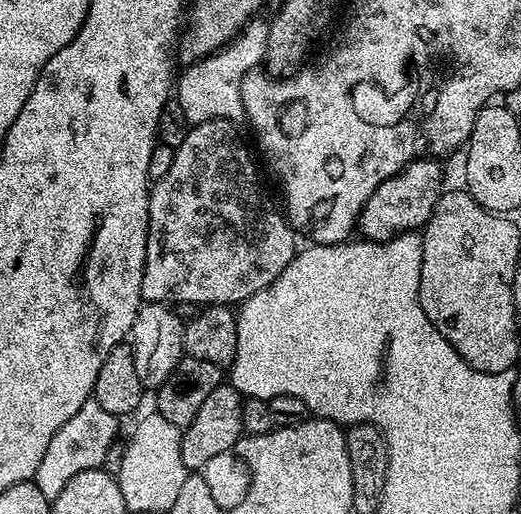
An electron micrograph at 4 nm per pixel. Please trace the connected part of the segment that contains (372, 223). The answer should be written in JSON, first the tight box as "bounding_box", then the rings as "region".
{"bounding_box":[358,157,445,241],"region":[[[432,157],[413,159],[394,177],[382,181],[366,201],[358,220],[358,231],[368,241],[383,241],[394,235],[416,233],[434,213],[436,203],[445,190],[444,171]]]}

